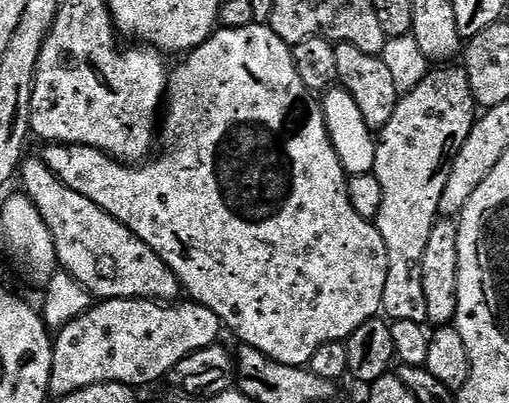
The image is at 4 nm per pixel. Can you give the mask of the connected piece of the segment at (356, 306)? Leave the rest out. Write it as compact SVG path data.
M269 24L215 29L204 44L189 51L185 58L186 62L180 63L175 70L173 67L168 74L164 117L160 122L160 142L161 145L162 142L166 145L162 158L155 157L141 164L130 165L120 163L104 152L87 146L46 144L40 151L42 163L64 185L80 192L80 196L88 196L92 204L108 212L108 216L120 220L120 224L124 224L137 238L144 240L144 244L148 244L148 248L152 248L152 252L156 252L156 256L160 256L160 260L168 264L168 268L181 282L183 291L201 306L212 308L223 327L239 338L239 343L264 352L264 356L280 364L309 367L320 344L345 342L352 336L352 332L356 332L356 328L360 328L360 324L379 317L384 300L384 284L388 284L388 252L384 240L377 225L371 219L362 218L360 212L352 208L348 175L334 147L330 145L330 133L326 127L323 107L319 103L317 106L310 99L313 97L308 93L304 80L300 80L292 47L280 40L280 36L276 36Z

